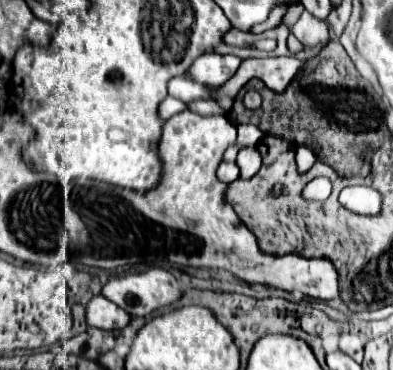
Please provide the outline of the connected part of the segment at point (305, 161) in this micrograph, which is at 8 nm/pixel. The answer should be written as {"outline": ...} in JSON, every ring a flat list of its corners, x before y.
{"outline":[[298,145,296,147,296,165,298,165,298,171,308,171,314,161,316,161,316,157,310,151,310,147,306,147,306,145]]}

